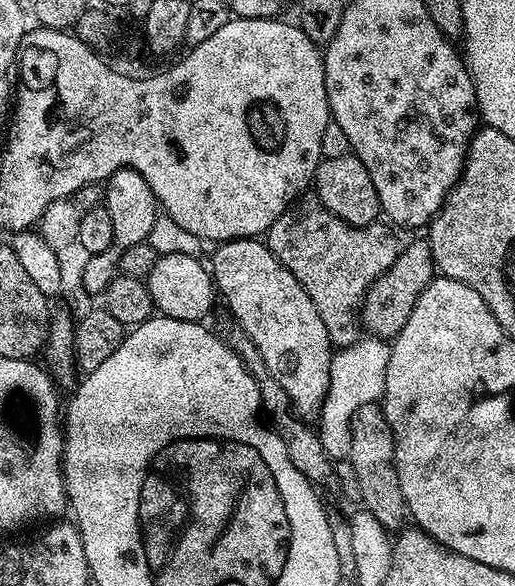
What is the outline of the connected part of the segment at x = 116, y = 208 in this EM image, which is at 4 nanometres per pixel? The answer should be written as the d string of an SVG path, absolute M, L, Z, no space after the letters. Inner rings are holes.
M131 167L119 169L107 179L104 205L113 223L113 243L101 253L88 255L84 259L86 262L81 272L81 282L84 288L95 296L102 295L112 280L118 277L121 257L134 244L148 239L151 228L159 215L159 205L156 197L153 196L152 188L146 183L145 178Z

